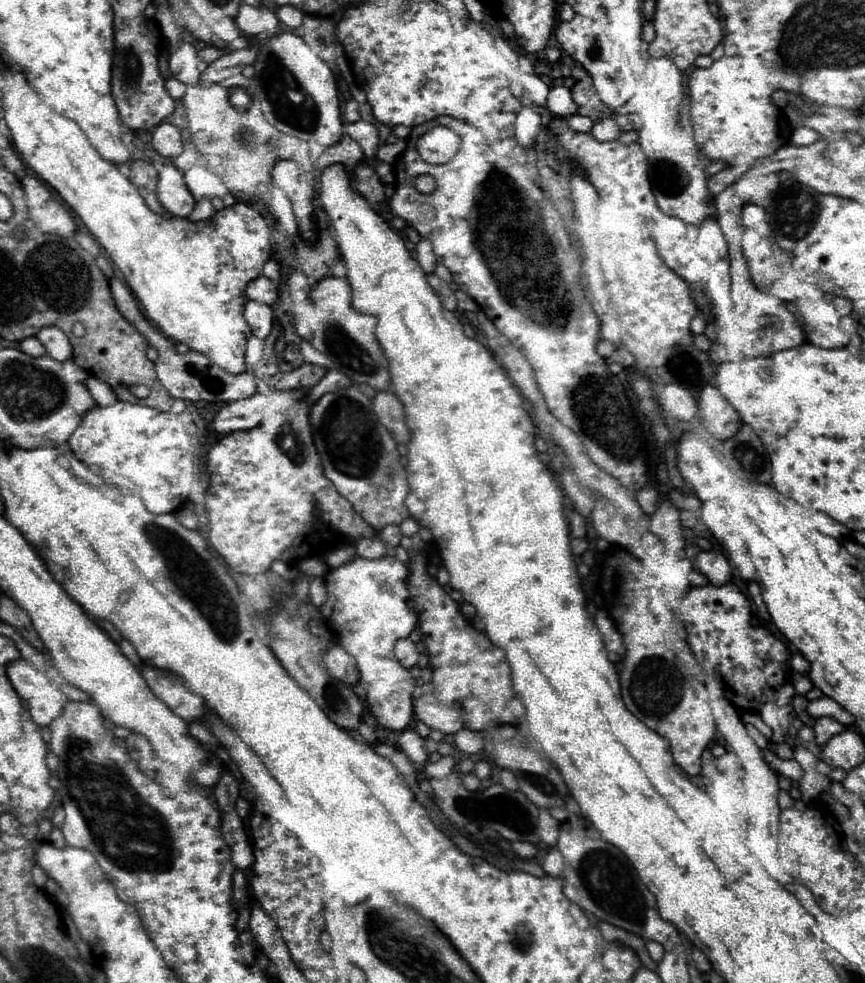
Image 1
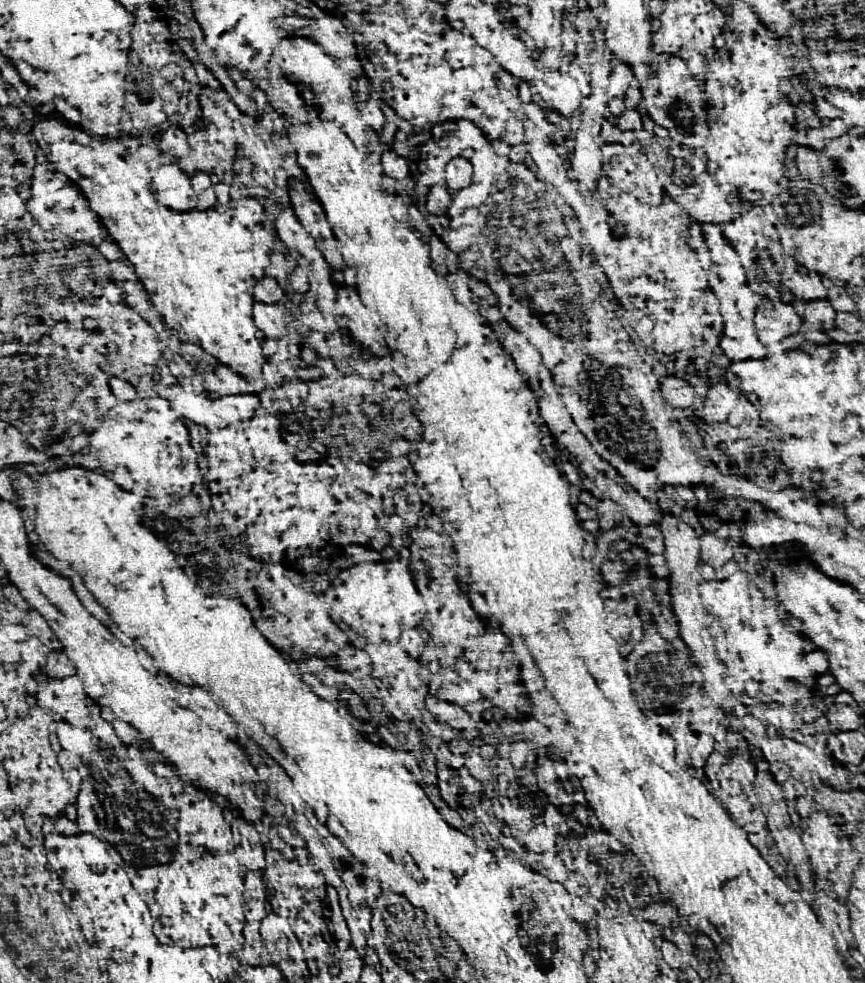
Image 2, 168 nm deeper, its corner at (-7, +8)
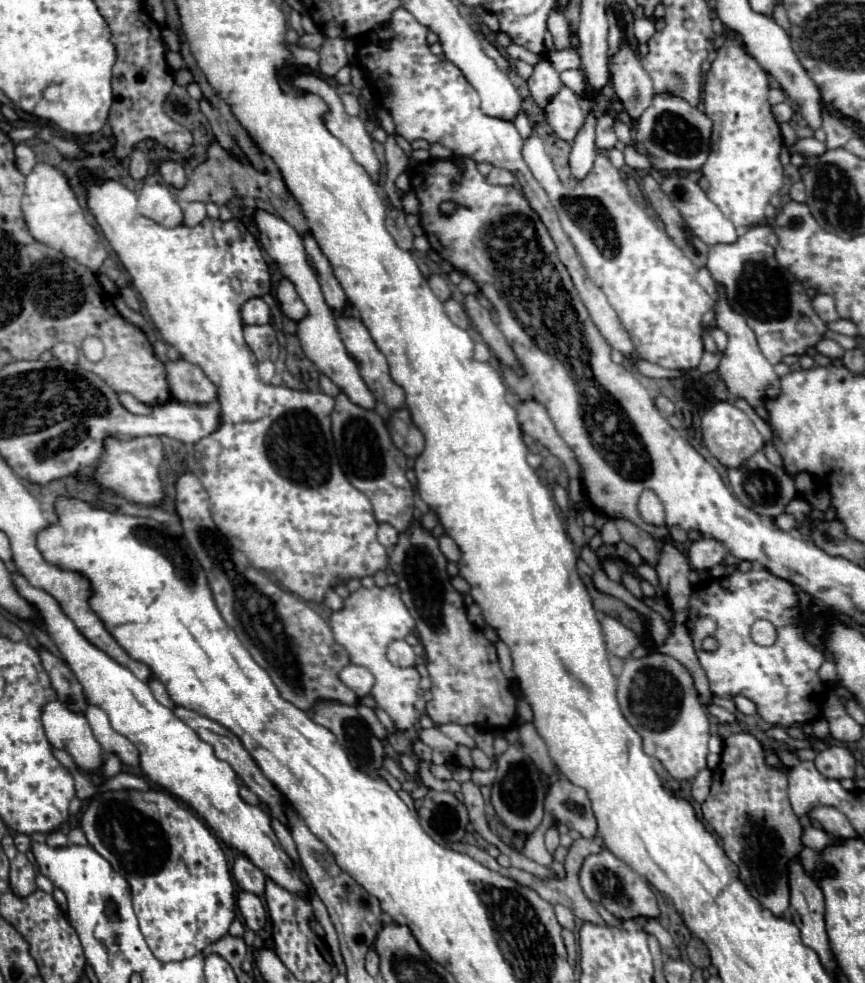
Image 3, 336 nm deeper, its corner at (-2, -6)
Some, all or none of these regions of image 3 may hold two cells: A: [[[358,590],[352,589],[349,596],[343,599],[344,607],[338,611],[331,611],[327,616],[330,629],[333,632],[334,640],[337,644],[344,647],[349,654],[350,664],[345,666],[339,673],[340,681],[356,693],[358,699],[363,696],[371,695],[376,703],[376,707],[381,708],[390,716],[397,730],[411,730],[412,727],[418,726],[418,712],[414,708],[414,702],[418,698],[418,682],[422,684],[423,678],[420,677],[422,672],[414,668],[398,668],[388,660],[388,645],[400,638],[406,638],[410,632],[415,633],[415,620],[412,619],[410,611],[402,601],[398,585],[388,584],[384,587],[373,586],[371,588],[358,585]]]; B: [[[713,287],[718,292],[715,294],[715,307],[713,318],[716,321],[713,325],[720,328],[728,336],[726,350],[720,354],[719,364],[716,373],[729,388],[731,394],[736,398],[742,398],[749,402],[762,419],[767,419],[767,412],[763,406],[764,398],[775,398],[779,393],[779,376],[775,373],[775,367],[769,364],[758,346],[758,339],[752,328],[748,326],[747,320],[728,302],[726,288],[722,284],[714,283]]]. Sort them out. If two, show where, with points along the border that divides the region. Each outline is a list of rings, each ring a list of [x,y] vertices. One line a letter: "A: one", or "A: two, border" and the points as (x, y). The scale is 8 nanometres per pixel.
A: two, border (351, 663), (363, 665), (373, 675), (374, 681), (369, 692), (370, 694)
B: one

